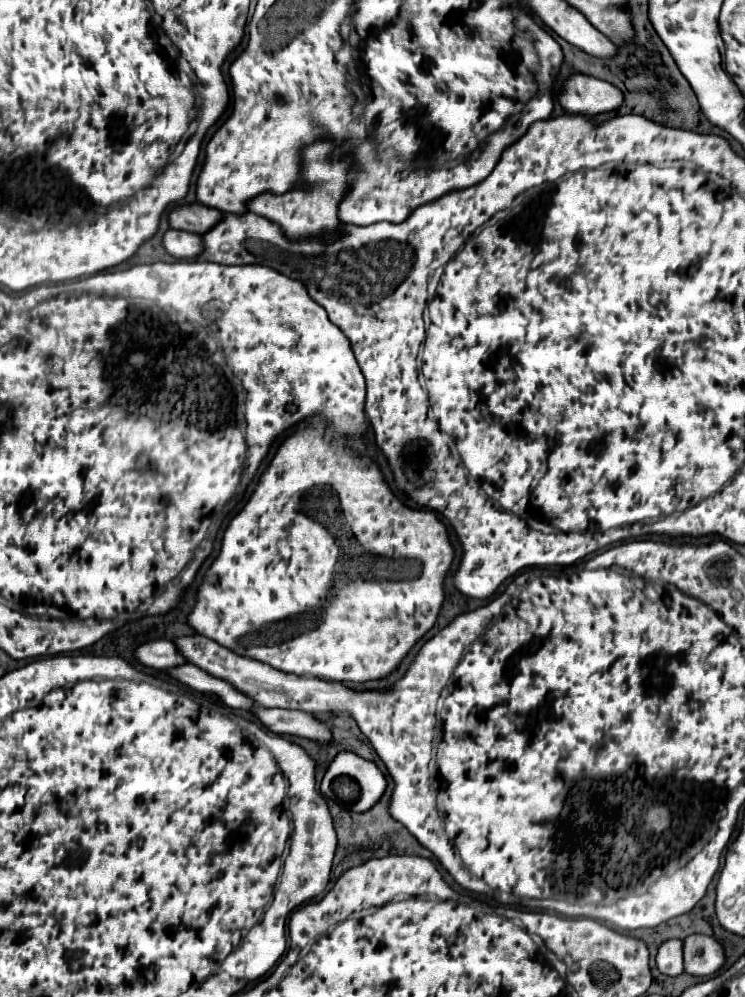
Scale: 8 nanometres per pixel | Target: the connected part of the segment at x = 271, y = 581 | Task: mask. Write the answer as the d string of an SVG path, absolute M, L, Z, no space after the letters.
M320 420L320 422L312 422L310 426L302 424L298 432L294 432L292 436L284 440L274 460L270 462L260 482L256 484L254 494L226 528L222 538L222 550L204 576L204 582L198 590L198 602L188 616L188 622L198 634L204 634L206 638L216 640L222 646L228 646L230 650L236 650L238 654L250 656L254 660L262 660L282 672L290 672L298 676L300 674L314 676L314 678L324 678L334 682L370 682L394 672L398 664L402 662L402 658L408 654L408 650L434 626L438 610L444 600L442 580L452 564L454 550L450 546L446 526L434 514L426 510L406 508L406 504L402 504L392 494L390 486L380 474L380 468L372 460L354 456L346 448L334 444L332 436L334 436L334 430L326 428L326 424Z

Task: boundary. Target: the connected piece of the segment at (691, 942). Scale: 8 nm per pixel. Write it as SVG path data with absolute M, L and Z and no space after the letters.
M692 934L684 940L684 968L692 976L716 974L726 962L722 944L704 934Z

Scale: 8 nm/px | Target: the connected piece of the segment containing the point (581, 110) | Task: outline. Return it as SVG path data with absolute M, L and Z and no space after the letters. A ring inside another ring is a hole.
M574 74L566 80L558 100L564 110L572 114L598 116L618 110L624 102L624 94L610 82L598 80L594 76Z

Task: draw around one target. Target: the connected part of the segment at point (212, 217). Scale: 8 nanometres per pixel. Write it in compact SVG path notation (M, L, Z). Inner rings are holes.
M186 204L186 206L178 206L176 210L170 212L168 220L170 226L176 230L186 230L186 232L194 232L194 234L206 234L210 232L220 220L222 220L222 212L216 208L208 208L204 204Z

